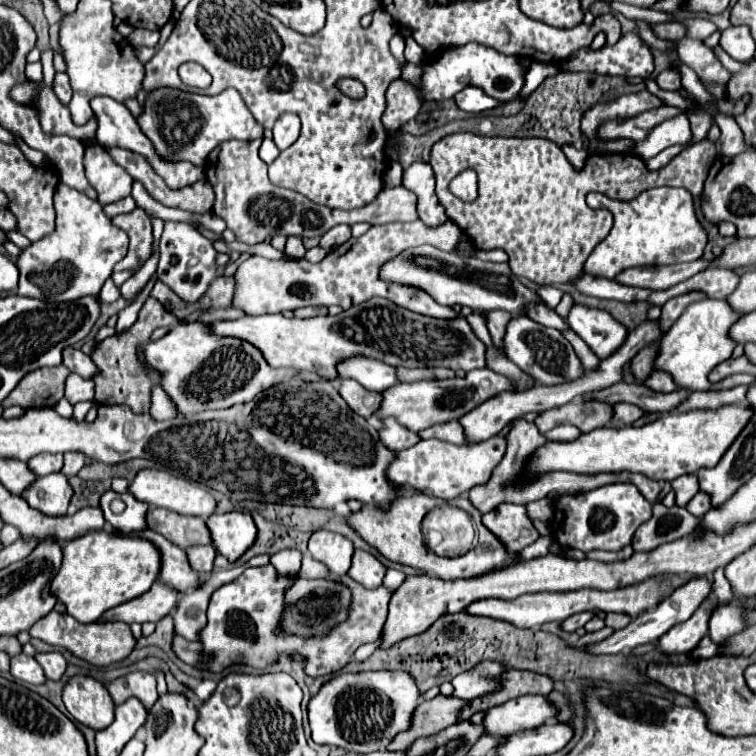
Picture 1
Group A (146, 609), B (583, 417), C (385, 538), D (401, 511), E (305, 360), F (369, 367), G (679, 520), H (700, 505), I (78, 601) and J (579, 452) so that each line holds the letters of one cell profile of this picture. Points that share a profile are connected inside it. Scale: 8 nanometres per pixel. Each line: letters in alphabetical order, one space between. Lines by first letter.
A
B
C D
E
F
G
H
I
J

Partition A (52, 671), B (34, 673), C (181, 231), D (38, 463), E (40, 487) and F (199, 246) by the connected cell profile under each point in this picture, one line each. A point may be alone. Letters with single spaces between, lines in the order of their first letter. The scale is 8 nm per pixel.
A
B
C F
D
E

